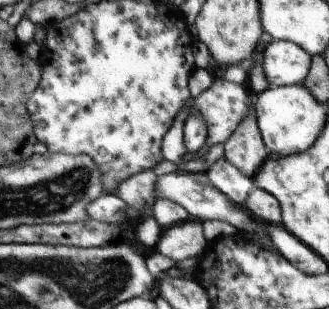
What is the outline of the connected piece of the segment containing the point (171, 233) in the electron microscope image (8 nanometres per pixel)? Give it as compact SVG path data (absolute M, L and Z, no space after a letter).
M188 219L182 223L161 229L154 244L155 251L178 262L200 256L206 246L201 222Z

